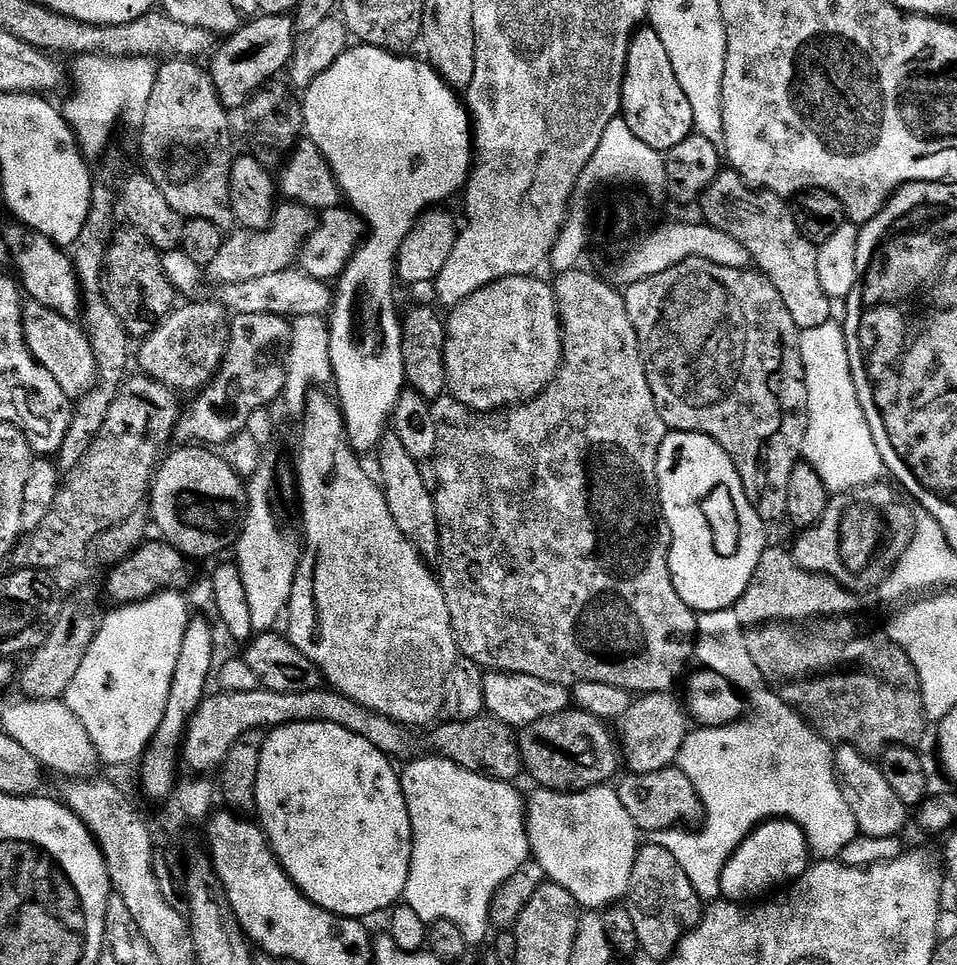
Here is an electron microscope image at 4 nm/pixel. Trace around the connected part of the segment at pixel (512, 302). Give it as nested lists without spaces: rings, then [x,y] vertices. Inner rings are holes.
[[[539,275],[507,276],[494,281],[490,286],[478,290],[470,298],[451,309],[446,316],[447,332],[445,334],[445,373],[448,376],[447,391],[457,404],[464,404],[473,410],[481,406],[512,406],[517,402],[533,400],[544,387],[558,374],[560,365],[564,362],[564,329],[560,327],[560,303],[556,300],[556,289],[551,283],[539,280]]]

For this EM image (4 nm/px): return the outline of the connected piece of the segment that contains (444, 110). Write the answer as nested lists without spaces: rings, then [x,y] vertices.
[[[360,44],[359,46],[349,47],[348,51],[342,54],[342,58],[338,58],[338,62],[334,62],[334,66],[330,66],[330,70],[326,70],[322,74],[318,74],[318,78],[314,78],[314,82],[311,84],[311,86],[308,87],[308,89],[303,93],[302,96],[302,103],[304,106],[304,126],[306,129],[307,139],[314,146],[318,146],[318,150],[322,153],[322,155],[324,155],[325,158],[328,159],[329,164],[332,165],[332,173],[334,173],[334,175],[336,176],[336,181],[338,181],[338,183],[340,184],[340,190],[343,199],[347,201],[347,203],[350,205],[351,211],[355,212],[356,215],[359,216],[360,219],[363,220],[366,225],[366,235],[360,247],[357,248],[355,254],[352,255],[351,262],[349,262],[349,264],[346,265],[346,267],[344,267],[344,273],[342,273],[341,276],[338,277],[338,283],[335,285],[334,288],[332,310],[330,315],[327,317],[328,337],[331,339],[331,362],[333,370],[333,381],[335,388],[338,388],[338,394],[336,393],[336,396],[339,402],[339,406],[341,408],[341,412],[344,415],[344,423],[347,426],[349,443],[354,446],[361,446],[360,444],[373,444],[373,446],[378,446],[382,444],[383,440],[385,439],[387,430],[389,429],[391,418],[396,409],[397,402],[402,392],[405,391],[406,388],[406,372],[403,358],[404,321],[402,319],[401,310],[399,312],[399,310],[396,309],[396,288],[398,289],[398,277],[396,275],[396,258],[400,255],[400,247],[402,246],[402,242],[405,238],[408,237],[408,231],[412,229],[412,225],[415,224],[416,221],[419,220],[425,212],[435,209],[437,206],[443,205],[440,203],[442,203],[443,200],[450,199],[456,191],[458,191],[457,193],[459,193],[461,189],[463,189],[465,185],[467,185],[469,176],[472,175],[472,168],[474,165],[474,125],[470,119],[470,113],[466,107],[465,101],[461,99],[461,97],[459,100],[459,98],[456,97],[456,95],[458,95],[457,89],[453,87],[453,85],[449,84],[443,76],[439,76],[439,74],[436,73],[431,66],[425,64],[423,60],[419,58],[413,58],[411,55],[408,54],[397,54],[395,52],[387,52],[386,50],[378,50],[377,48],[375,48],[374,46],[370,46],[369,44]]]

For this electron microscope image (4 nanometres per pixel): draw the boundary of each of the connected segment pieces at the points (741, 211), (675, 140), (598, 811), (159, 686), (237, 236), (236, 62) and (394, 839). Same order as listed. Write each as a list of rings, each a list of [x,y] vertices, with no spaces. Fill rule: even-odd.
[[[724,170],[702,193],[703,202],[703,219],[707,225],[737,239],[749,251],[755,267],[767,276],[778,294],[782,294],[782,302],[786,302],[786,310],[790,310],[790,318],[794,318],[797,329],[822,326],[833,319],[834,301],[822,290],[822,282],[818,282],[817,245],[804,242],[801,246],[800,260],[804,263],[804,268],[784,268],[784,240],[788,244],[802,240],[801,233],[796,230],[791,230],[784,236],[785,197],[757,190],[736,172]]]
[[[651,26],[641,27],[628,47],[622,104],[622,118],[630,130],[634,130],[634,134],[638,134],[638,138],[654,151],[667,154],[685,140],[684,112],[690,109],[690,98],[686,98],[686,90],[682,90],[674,74],[670,54],[666,54],[666,46],[662,46],[662,38]]]
[[[597,786],[588,788],[584,792],[553,792],[550,788],[537,787],[536,793],[526,800],[526,819],[528,822],[528,841],[532,847],[531,855],[534,860],[541,864],[542,870],[545,871],[547,879],[552,884],[560,884],[564,887],[565,892],[569,892],[577,902],[577,905],[584,910],[604,910],[609,906],[615,905],[617,902],[623,901],[628,894],[628,887],[630,886],[630,878],[634,870],[634,862],[636,861],[636,849],[638,841],[638,829],[634,821],[630,818],[630,814],[626,810],[626,806],[622,806],[620,801],[620,793],[615,787],[604,788],[605,786]]]
[[[165,590],[149,600],[139,600],[137,604],[113,607],[113,612],[103,617],[100,631],[86,658],[82,658],[78,674],[74,674],[74,682],[70,682],[64,691],[64,703],[74,710],[74,714],[78,714],[82,726],[86,726],[86,734],[90,734],[103,763],[105,760],[108,764],[135,765],[148,749],[158,726],[162,726],[178,656],[182,654],[182,638],[186,638],[186,626],[190,619],[188,600],[184,595],[180,590]]]
[[[281,203],[276,210],[271,225],[267,230],[237,229],[223,241],[220,252],[213,262],[206,267],[206,274],[217,284],[233,284],[240,281],[252,281],[254,278],[264,278],[269,274],[289,271],[304,247],[308,236],[316,228],[315,213],[302,206],[291,206]]]
[[[260,14],[249,19],[219,45],[217,52],[210,57],[210,75],[225,108],[243,109],[261,88],[275,81],[279,77],[276,75],[291,65],[298,39],[297,32],[297,25],[291,15]]]
[[[306,722],[305,724],[283,724],[280,728],[273,728],[264,737],[264,745],[260,751],[260,761],[258,762],[258,778],[256,779],[256,802],[254,805],[254,812],[257,812],[258,823],[264,829],[264,834],[268,838],[268,847],[271,848],[273,854],[276,856],[276,861],[284,868],[284,872],[296,885],[298,890],[304,893],[304,897],[310,902],[317,904],[319,908],[324,908],[328,912],[333,912],[336,916],[351,916],[353,918],[365,918],[364,916],[372,916],[375,912],[387,913],[393,906],[401,903],[404,891],[406,890],[406,882],[410,874],[410,858],[412,857],[412,823],[410,822],[410,814],[406,806],[406,798],[404,791],[400,785],[400,777],[398,775],[398,768],[395,768],[393,761],[385,756],[383,752],[374,747],[370,742],[366,742],[366,738],[362,738],[358,734],[354,734],[350,730],[346,730],[342,726],[334,726],[333,724],[323,724],[322,722]]]

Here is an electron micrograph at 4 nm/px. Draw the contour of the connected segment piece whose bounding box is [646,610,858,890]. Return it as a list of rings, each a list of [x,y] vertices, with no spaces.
[[[734,610],[727,612],[705,612],[699,617],[698,631],[696,633],[696,646],[694,649],[695,659],[701,660],[703,667],[709,672],[717,672],[722,674],[722,678],[726,678],[732,685],[740,689],[741,693],[746,697],[747,703],[750,705],[756,713],[752,717],[749,715],[747,718],[741,719],[735,726],[729,726],[727,728],[706,728],[701,727],[700,733],[696,733],[696,730],[689,731],[686,742],[682,746],[680,751],[680,759],[678,766],[686,774],[686,778],[690,778],[690,782],[696,787],[696,795],[700,797],[700,801],[704,804],[704,814],[702,817],[702,825],[704,829],[701,832],[683,832],[683,827],[677,826],[674,828],[667,828],[661,832],[647,833],[647,843],[654,846],[662,846],[662,850],[667,850],[670,854],[670,858],[674,858],[678,862],[678,866],[682,866],[682,870],[686,870],[686,878],[690,878],[690,882],[694,886],[694,890],[698,888],[704,888],[704,884],[716,884],[716,876],[722,878],[722,870],[726,866],[726,862],[734,854],[734,850],[742,841],[747,838],[752,832],[752,829],[758,824],[764,823],[766,820],[792,820],[800,829],[808,835],[808,847],[813,857],[819,858],[824,862],[832,862],[839,857],[840,852],[845,850],[846,846],[850,845],[850,842],[858,835],[858,829],[856,827],[856,819],[854,818],[854,810],[850,810],[850,806],[846,802],[844,792],[840,788],[840,780],[836,776],[836,753],[833,745],[829,741],[825,740],[799,712],[796,711],[792,705],[786,703],[784,699],[776,692],[775,687],[769,685],[768,680],[764,677],[764,668],[754,662],[754,658],[750,654],[748,649],[748,637],[744,631],[744,625],[740,623],[738,614]]]

